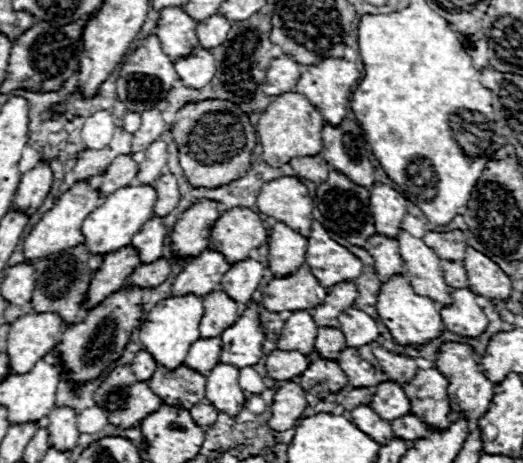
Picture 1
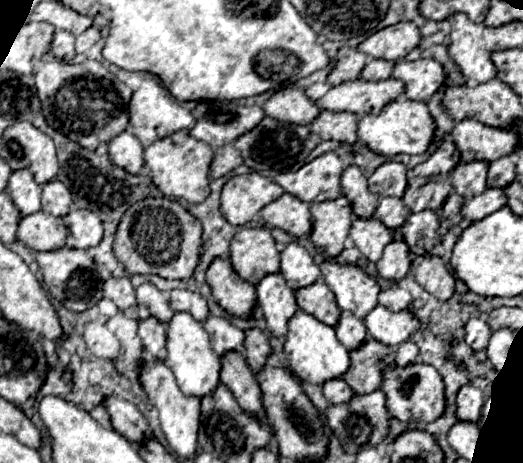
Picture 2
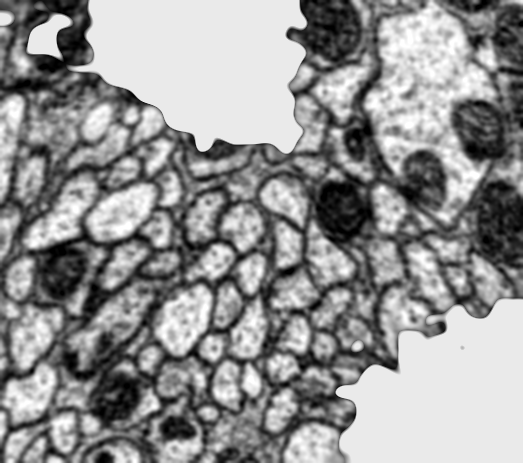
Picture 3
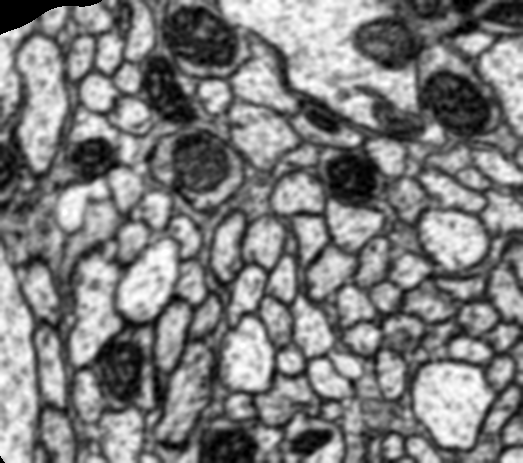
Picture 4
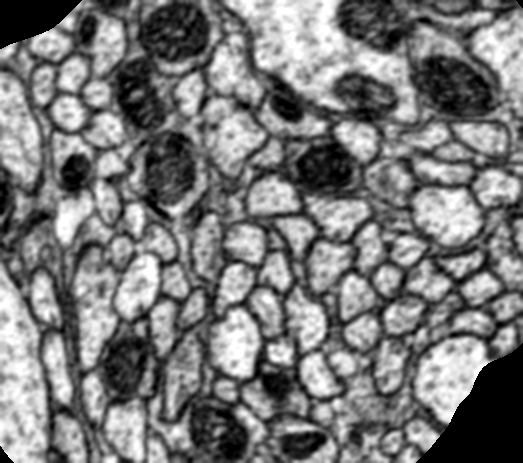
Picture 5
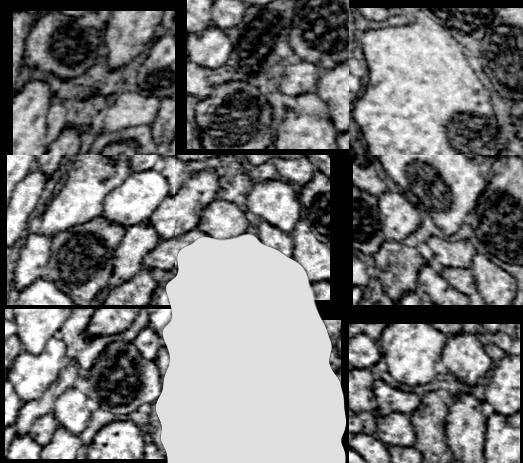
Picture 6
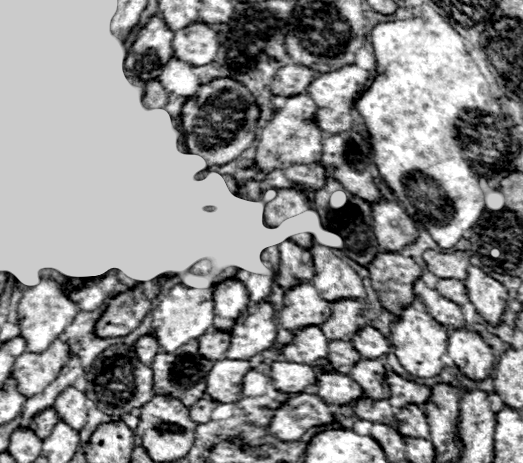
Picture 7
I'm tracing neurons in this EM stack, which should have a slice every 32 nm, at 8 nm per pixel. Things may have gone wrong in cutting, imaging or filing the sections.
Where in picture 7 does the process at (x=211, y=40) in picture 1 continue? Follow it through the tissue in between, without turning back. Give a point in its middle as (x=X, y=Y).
(x=216, y=8)

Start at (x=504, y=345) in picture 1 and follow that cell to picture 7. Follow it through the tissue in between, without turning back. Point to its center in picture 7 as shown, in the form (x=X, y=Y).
(x=519, y=382)

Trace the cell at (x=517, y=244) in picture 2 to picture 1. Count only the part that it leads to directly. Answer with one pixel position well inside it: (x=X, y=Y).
(x=329, y=455)

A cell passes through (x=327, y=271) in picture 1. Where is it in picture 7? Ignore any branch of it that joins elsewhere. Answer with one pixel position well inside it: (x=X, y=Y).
(x=334, y=279)

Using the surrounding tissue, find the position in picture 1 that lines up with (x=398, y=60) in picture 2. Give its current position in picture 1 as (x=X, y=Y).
(x=472, y=291)

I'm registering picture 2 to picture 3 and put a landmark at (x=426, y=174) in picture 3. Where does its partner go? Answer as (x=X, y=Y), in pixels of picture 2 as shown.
(x=275, y=62)

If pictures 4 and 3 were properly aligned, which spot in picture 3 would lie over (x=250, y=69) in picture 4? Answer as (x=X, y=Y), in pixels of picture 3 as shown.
(x=347, y=73)

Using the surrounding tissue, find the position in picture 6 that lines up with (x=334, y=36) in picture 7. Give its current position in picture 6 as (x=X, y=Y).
(x=336, y=32)

